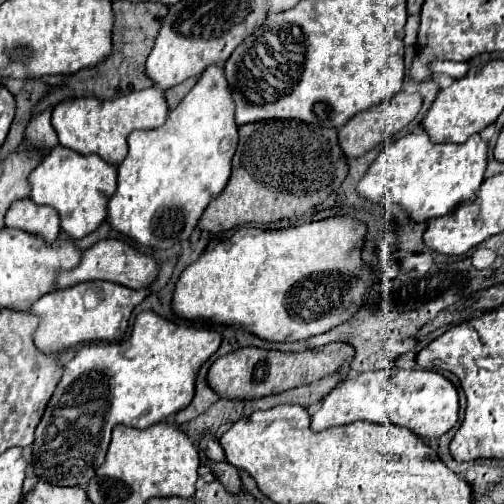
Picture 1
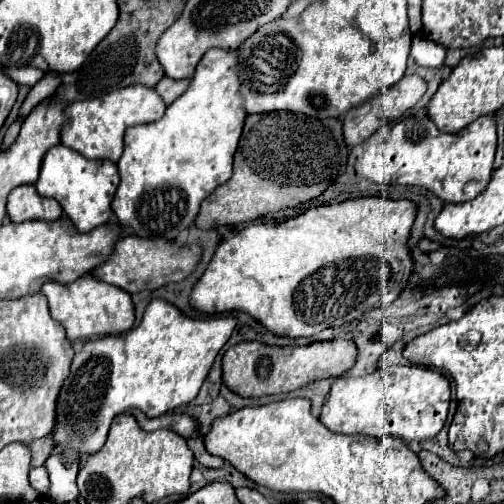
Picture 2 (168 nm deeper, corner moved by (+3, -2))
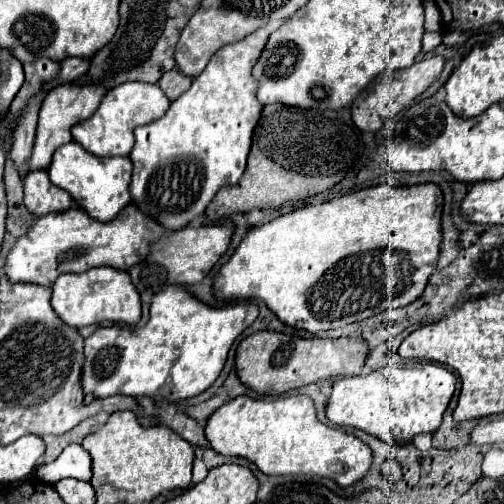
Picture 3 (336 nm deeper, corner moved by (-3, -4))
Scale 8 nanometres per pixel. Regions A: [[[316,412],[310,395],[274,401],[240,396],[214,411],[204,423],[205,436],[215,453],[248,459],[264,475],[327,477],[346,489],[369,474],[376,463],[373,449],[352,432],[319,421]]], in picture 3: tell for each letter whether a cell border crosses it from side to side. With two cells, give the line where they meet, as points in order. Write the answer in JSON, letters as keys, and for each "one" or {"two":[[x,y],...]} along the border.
{"A":"one"}

